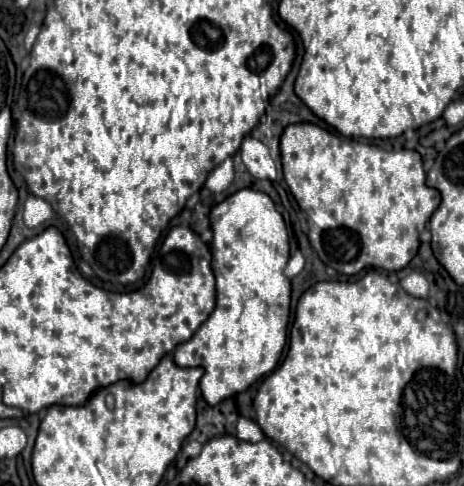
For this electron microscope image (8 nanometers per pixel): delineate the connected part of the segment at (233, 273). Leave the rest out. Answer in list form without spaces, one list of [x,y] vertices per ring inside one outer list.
[[[241,189],[227,197],[223,203],[211,211],[213,229],[213,269],[217,279],[217,305],[211,317],[197,329],[197,333],[177,345],[173,359],[179,367],[201,367],[205,375],[199,381],[201,395],[209,405],[219,405],[221,401],[247,391],[263,375],[269,375],[285,349],[287,325],[291,309],[291,283],[285,277],[285,265],[289,261],[289,235],[281,213],[269,195],[253,189]]]

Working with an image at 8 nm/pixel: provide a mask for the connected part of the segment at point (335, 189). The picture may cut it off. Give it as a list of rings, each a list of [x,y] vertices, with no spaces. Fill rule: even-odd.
[[[311,123],[289,125],[281,137],[281,161],[285,181],[307,215],[309,241],[319,259],[343,275],[357,275],[363,269],[379,267],[401,271],[419,251],[419,235],[439,207],[439,191],[427,187],[423,161],[417,151],[385,151],[343,135],[329,133]]]

